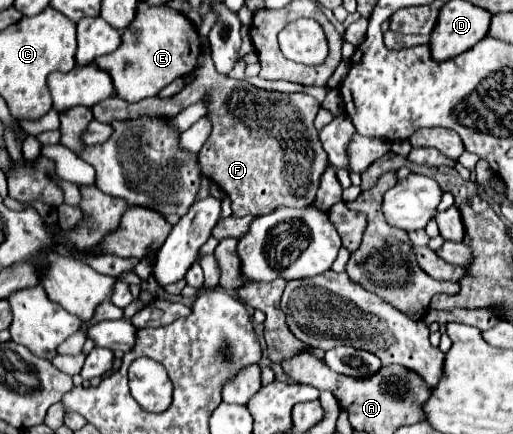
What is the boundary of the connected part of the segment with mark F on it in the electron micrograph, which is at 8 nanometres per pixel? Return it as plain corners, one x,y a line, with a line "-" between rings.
199,35
205,51
195,69
195,81
185,85
177,95
161,99
149,97
137,103
109,97
93,107
101,123
129,121
137,117
173,117
185,107
207,99
207,117
211,119
211,137
199,151
199,165
205,177
225,191
231,199
235,217
267,215
277,207
307,207
319,187
319,177
329,159
313,125
319,103
307,93
275,93
257,89
247,81
237,81
215,71
207,51
207,37

